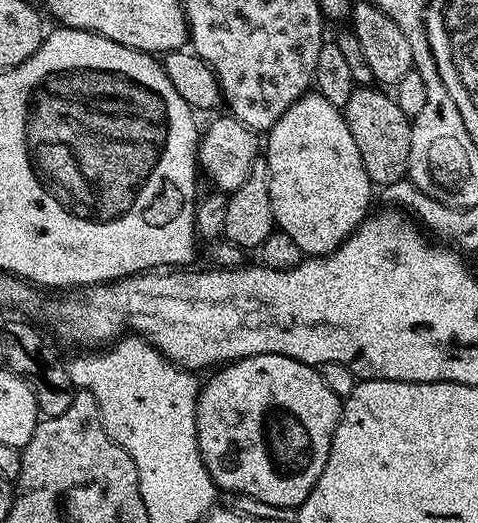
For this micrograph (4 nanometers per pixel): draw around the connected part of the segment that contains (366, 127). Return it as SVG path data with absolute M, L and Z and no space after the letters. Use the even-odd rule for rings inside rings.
M359 86L341 111L347 120L349 134L353 134L353 142L357 142L365 174L369 174L372 185L386 186L404 179L409 166L411 120L401 106L397 106L394 95L379 86Z

